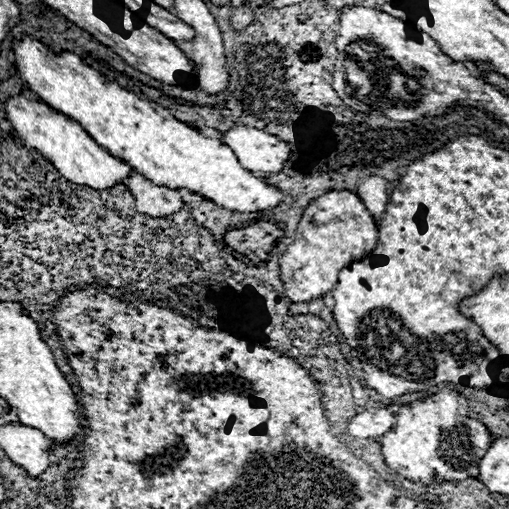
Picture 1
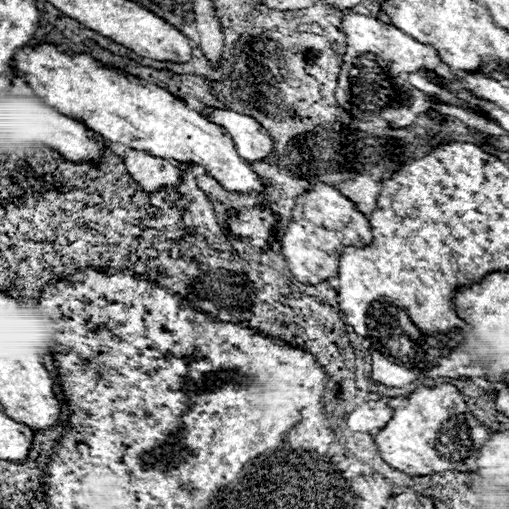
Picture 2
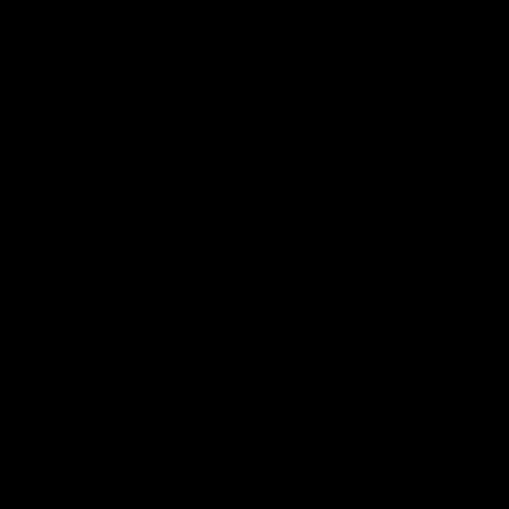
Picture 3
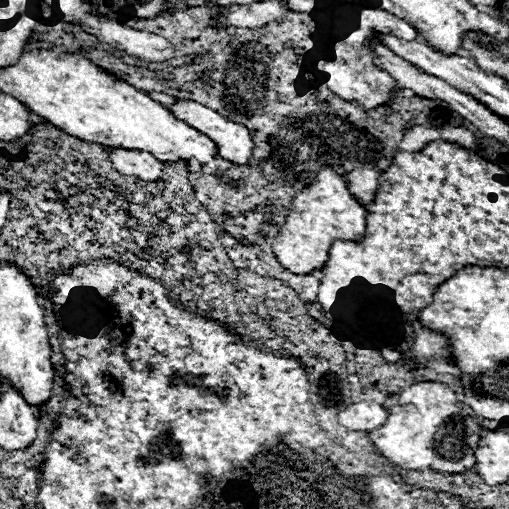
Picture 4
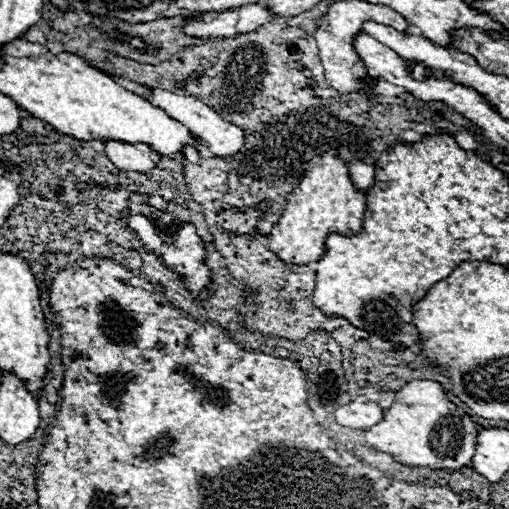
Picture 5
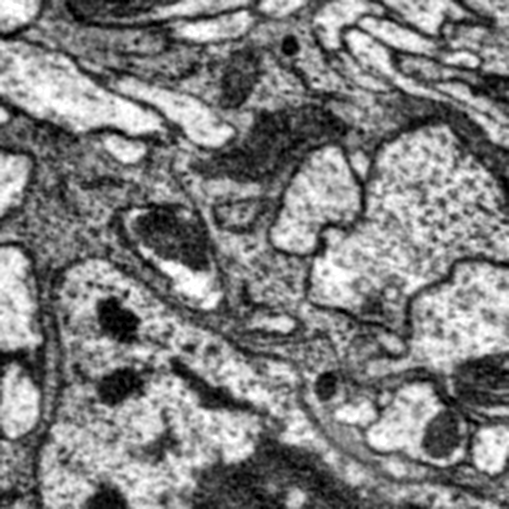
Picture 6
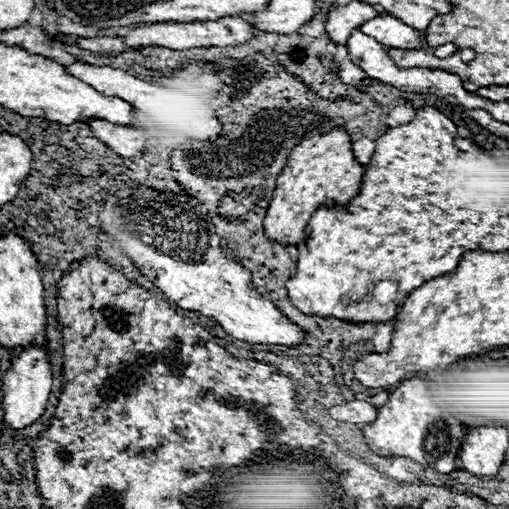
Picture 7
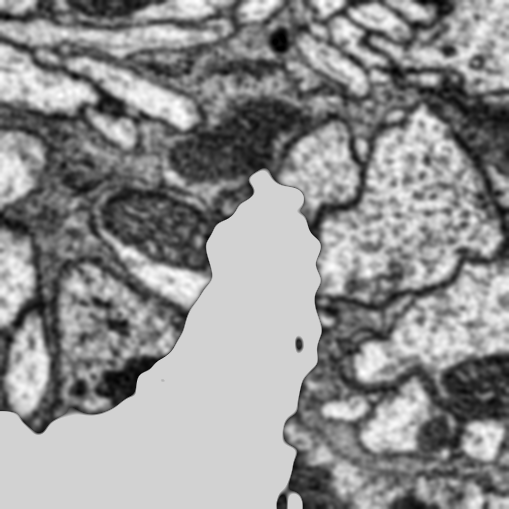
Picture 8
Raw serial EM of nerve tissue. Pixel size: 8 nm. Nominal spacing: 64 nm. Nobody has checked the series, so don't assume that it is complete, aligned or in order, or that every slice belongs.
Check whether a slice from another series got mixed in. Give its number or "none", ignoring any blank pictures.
none

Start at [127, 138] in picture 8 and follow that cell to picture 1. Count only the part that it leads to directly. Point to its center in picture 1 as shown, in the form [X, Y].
[157, 202]

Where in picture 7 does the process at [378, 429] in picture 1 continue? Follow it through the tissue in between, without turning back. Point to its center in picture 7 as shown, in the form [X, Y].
[358, 412]

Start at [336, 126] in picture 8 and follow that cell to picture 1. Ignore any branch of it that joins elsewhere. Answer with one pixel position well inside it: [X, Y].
[335, 230]

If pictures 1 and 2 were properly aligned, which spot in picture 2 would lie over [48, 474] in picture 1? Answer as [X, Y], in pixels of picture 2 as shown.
[33, 471]

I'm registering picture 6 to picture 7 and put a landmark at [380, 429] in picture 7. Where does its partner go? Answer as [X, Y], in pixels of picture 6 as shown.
[379, 427]

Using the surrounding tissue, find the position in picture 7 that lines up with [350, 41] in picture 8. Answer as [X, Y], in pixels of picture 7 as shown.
[360, 50]

